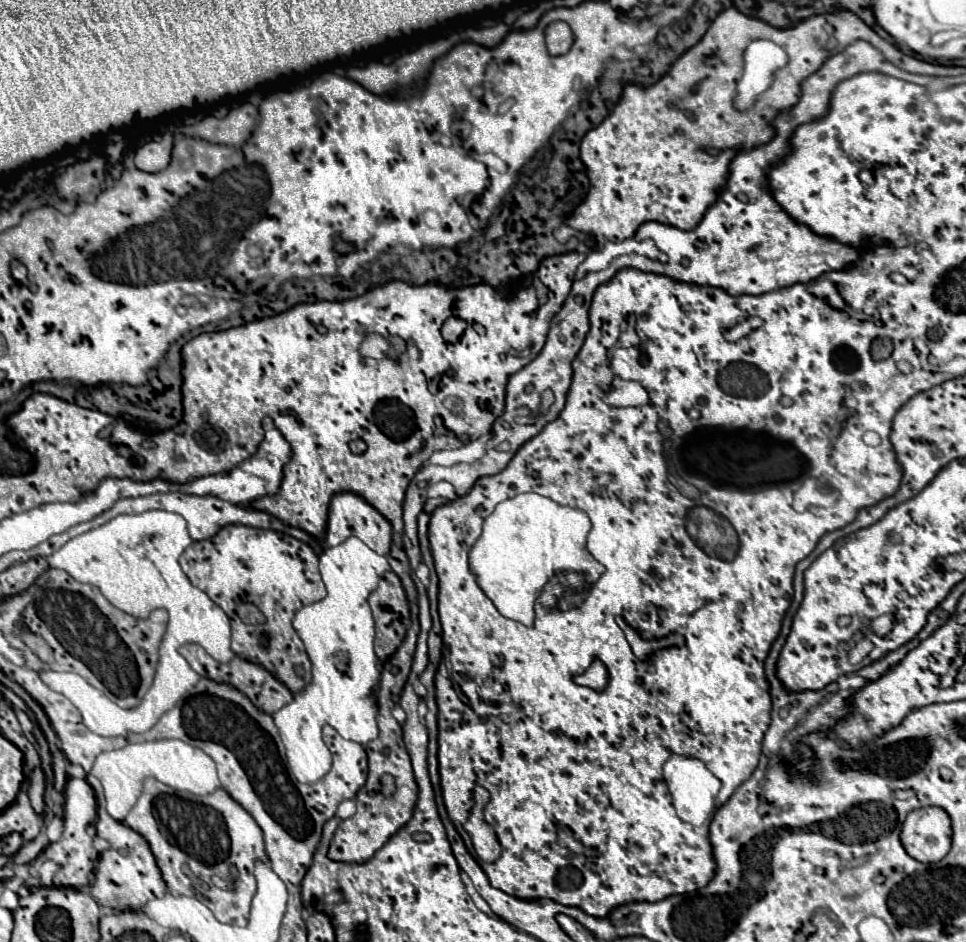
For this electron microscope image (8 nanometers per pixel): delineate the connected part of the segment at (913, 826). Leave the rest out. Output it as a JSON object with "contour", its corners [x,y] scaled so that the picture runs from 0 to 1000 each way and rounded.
{"contour":[[[954,857],[952,861],[944,861],[932,882],[932,893],[944,912],[952,916],[969,916],[983,903],[983,867],[973,857]]]}

